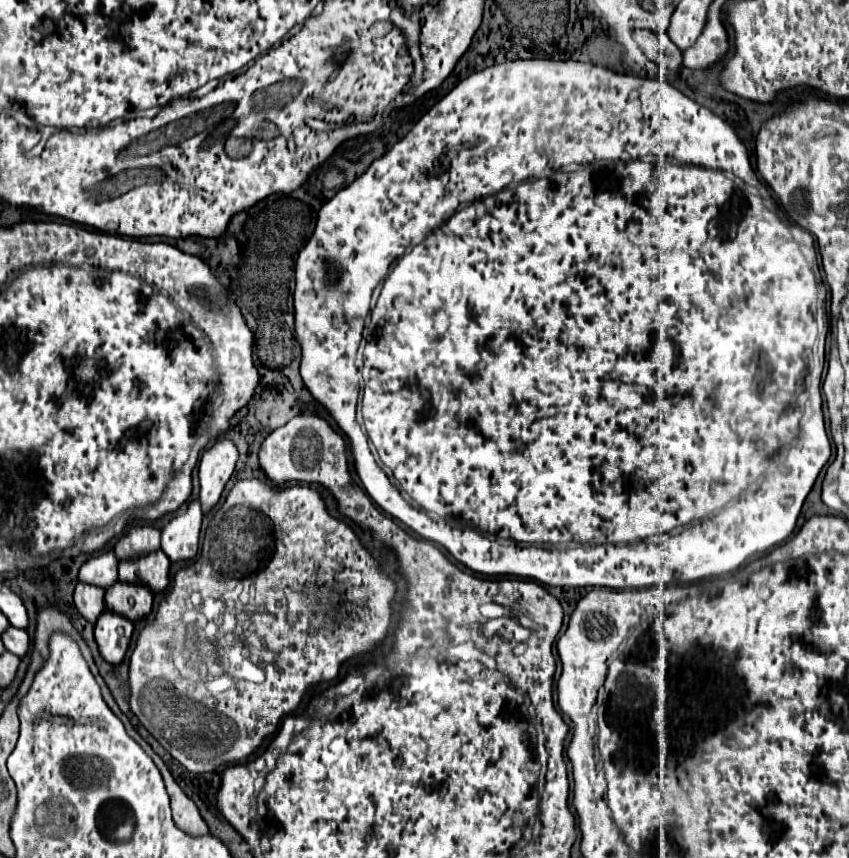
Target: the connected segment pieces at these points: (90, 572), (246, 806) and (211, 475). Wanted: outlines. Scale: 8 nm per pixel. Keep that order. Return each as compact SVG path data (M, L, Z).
M103 551L101 555L95 555L91 559L87 559L81 565L79 571L79 579L83 583L91 583L91 585L99 585L99 587L109 587L111 583L117 581L117 557L113 551Z
M267 753L249 765L229 767L221 779L221 789L217 795L219 809L229 823L235 823L233 827L240 835L243 835L243 817L247 817L247 827L253 824L253 820L249 818L249 811L255 805L253 783L255 777L263 771L261 763L265 763L267 769Z
M219 439L209 449L203 451L199 463L199 481L201 481L199 501L203 513L209 511L213 505L217 505L225 483L235 471L237 457L239 453L231 439Z

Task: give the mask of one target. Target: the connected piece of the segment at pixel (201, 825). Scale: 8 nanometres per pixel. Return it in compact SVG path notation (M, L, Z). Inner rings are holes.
M163 761L159 763L159 771L161 771L163 779L165 779L165 787L167 787L167 793L171 797L171 811L173 811L175 825L179 829L183 829L183 831L189 831L191 835L203 835L203 833L207 833L207 823L199 815L199 809L183 793L183 789L175 783L173 775L169 773L169 769L167 769L167 765Z

